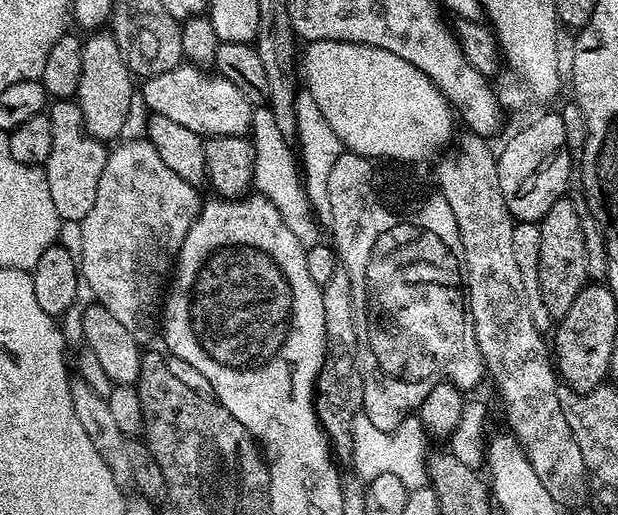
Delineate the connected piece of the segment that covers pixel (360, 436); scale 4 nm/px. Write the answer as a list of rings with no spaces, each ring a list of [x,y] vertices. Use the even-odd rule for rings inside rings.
[[[360,412],[353,420],[353,467],[363,477],[364,483],[373,481],[377,476],[388,474],[397,476],[401,484],[405,484],[407,491],[419,489],[428,485],[427,460],[429,449],[429,435],[423,429],[423,422],[417,416],[409,416],[396,430],[382,430],[375,427],[369,420],[369,416]]]

